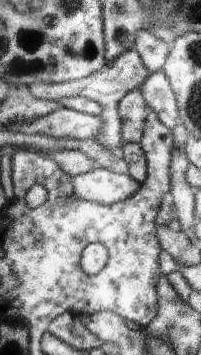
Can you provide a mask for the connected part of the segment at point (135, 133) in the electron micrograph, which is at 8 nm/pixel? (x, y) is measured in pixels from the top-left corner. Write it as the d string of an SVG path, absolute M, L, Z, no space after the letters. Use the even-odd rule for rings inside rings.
M139 88L123 98L120 114L124 123L124 141L141 143L146 132L146 123L151 107L144 91Z

